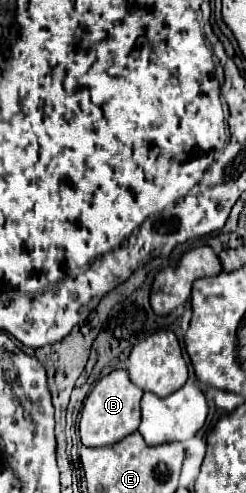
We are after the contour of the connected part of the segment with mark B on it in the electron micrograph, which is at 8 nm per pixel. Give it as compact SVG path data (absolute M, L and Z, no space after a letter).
M113 370L105 378L101 378L91 394L85 398L83 412L81 412L81 422L79 422L79 434L81 442L91 448L99 446L109 446L121 440L123 436L131 434L137 430L139 420L141 420L141 408L139 400L143 396L143 390L137 388L131 380L127 370Z

